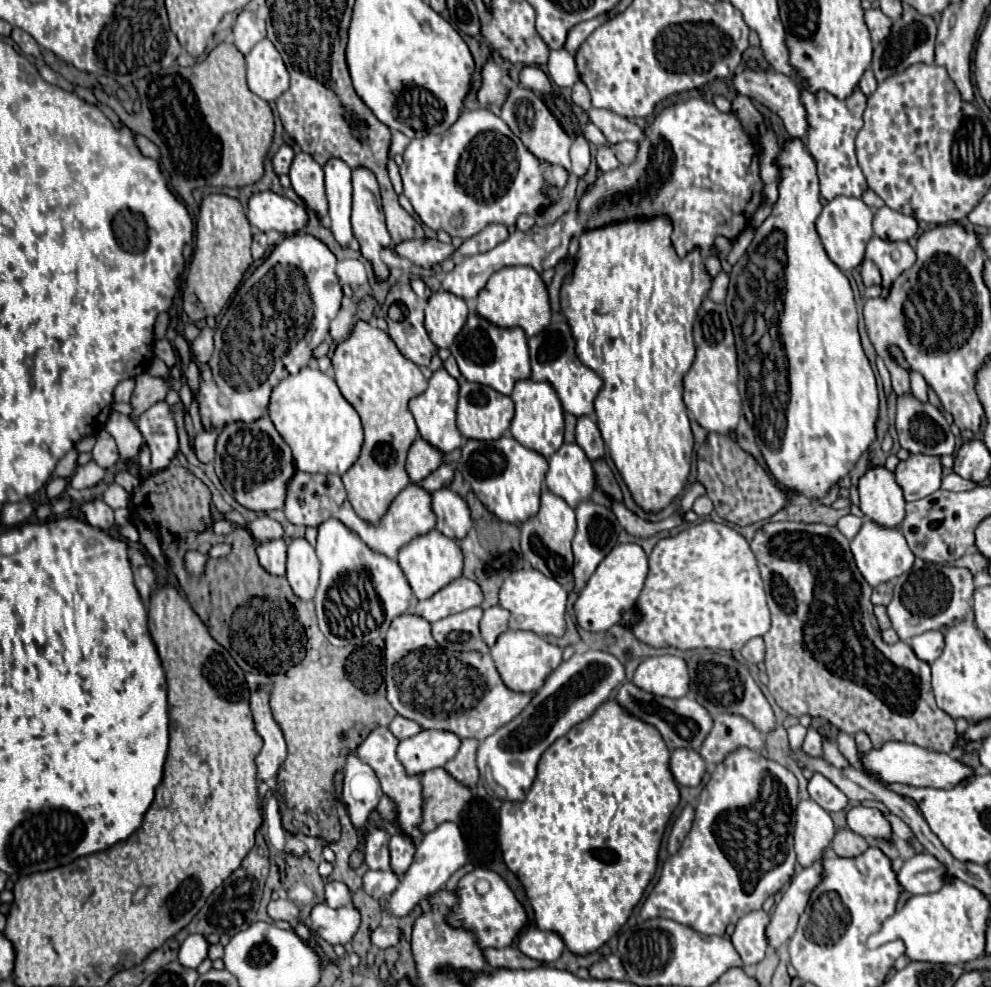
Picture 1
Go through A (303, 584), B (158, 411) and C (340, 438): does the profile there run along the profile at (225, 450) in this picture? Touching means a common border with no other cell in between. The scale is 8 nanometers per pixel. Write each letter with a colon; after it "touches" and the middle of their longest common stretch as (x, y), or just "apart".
A: apart
B: apart
C: touches (283, 439)

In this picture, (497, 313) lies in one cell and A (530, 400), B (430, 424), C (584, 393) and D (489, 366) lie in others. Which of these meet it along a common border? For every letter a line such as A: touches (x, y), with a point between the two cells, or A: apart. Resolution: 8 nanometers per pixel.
A: apart
B: apart
C: touches (542, 329)
D: touches (497, 325)

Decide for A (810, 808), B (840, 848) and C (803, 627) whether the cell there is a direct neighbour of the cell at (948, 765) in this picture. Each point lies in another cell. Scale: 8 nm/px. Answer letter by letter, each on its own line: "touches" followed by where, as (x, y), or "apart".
A: apart
B: apart
C: touches (916, 744)

